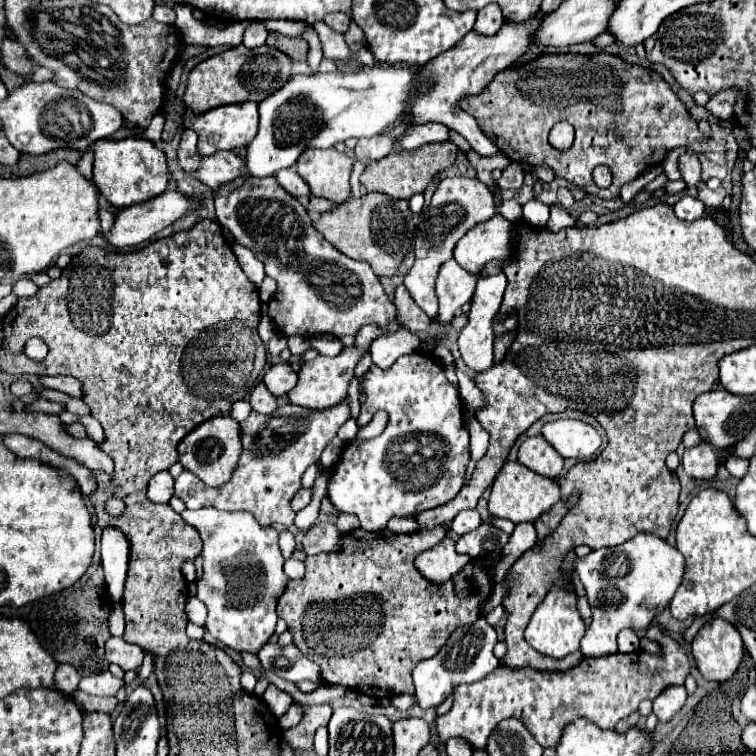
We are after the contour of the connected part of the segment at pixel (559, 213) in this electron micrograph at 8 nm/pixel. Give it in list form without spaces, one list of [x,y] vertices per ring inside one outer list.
[[[552,206],[552,214],[550,214],[550,220],[548,220],[548,224],[546,224],[548,230],[558,232],[558,230],[568,228],[568,226],[574,226],[574,224],[576,224],[576,220],[574,220],[564,208],[560,208],[560,206]]]

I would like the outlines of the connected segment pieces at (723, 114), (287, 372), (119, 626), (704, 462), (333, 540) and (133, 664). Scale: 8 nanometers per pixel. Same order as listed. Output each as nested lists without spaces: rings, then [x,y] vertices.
[[[726,90],[726,92],[720,92],[716,98],[710,98],[704,108],[716,120],[730,120],[734,100],[736,100],[736,94],[732,94],[732,90]]]
[[[278,362],[264,374],[264,384],[276,398],[286,396],[296,386],[296,380],[298,376],[288,362]]]
[[[114,604],[114,610],[110,612],[110,618],[108,618],[108,628],[110,628],[110,634],[112,636],[122,636],[124,634],[124,610],[120,604]]]
[[[700,442],[694,448],[688,448],[682,456],[684,472],[696,480],[710,480],[718,472],[718,454],[708,442]]]
[[[318,522],[304,534],[304,552],[306,554],[332,554],[342,550],[344,534],[336,528],[334,522]]]
[[[110,638],[106,642],[104,656],[110,664],[118,664],[122,670],[136,670],[142,666],[144,650],[136,644],[126,642],[124,638]]]

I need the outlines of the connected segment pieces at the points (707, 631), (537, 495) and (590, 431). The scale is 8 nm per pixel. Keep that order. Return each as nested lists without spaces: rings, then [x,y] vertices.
[[[722,618],[708,620],[692,642],[692,656],[706,680],[724,682],[732,678],[744,656],[740,632]]]
[[[506,462],[492,482],[488,510],[496,518],[504,518],[514,524],[522,524],[522,522],[534,522],[542,512],[546,512],[558,500],[560,500],[560,486],[556,484],[556,480],[536,474],[528,470],[526,466],[522,466],[520,462]]]
[[[556,420],[542,428],[542,436],[556,448],[562,458],[584,460],[596,454],[602,444],[600,434],[594,426],[582,420]]]

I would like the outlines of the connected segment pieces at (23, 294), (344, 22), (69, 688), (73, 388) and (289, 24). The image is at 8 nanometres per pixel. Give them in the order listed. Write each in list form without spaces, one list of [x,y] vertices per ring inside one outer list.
[[[22,278],[20,282],[14,284],[14,294],[18,298],[28,298],[28,296],[36,296],[38,292],[38,286],[30,280],[30,278]]]
[[[328,14],[326,18],[324,18],[324,22],[332,28],[332,30],[336,30],[336,32],[340,32],[340,34],[344,34],[346,30],[348,30],[348,24],[350,24],[350,16],[348,14]]]
[[[58,666],[54,674],[54,690],[70,696],[78,688],[78,682],[80,682],[80,676],[76,670],[72,670],[72,666]]]
[[[40,376],[40,386],[46,390],[60,390],[64,394],[70,396],[80,396],[80,382],[76,382],[76,378],[68,378],[68,376]]]
[[[266,20],[264,26],[266,30],[276,30],[284,36],[300,36],[306,28],[304,22],[294,22],[294,20]]]

